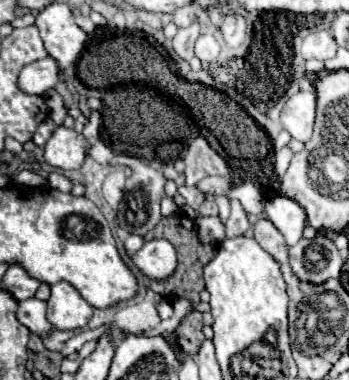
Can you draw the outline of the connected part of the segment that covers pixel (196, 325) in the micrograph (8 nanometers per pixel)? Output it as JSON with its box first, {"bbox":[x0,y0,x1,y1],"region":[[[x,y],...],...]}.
{"bbox":[176,311,204,353],"region":[[[190,311],[178,325],[176,329],[178,335],[178,343],[182,347],[184,353],[198,353],[202,343],[204,343],[204,335],[202,335],[202,313],[200,311]]]}

